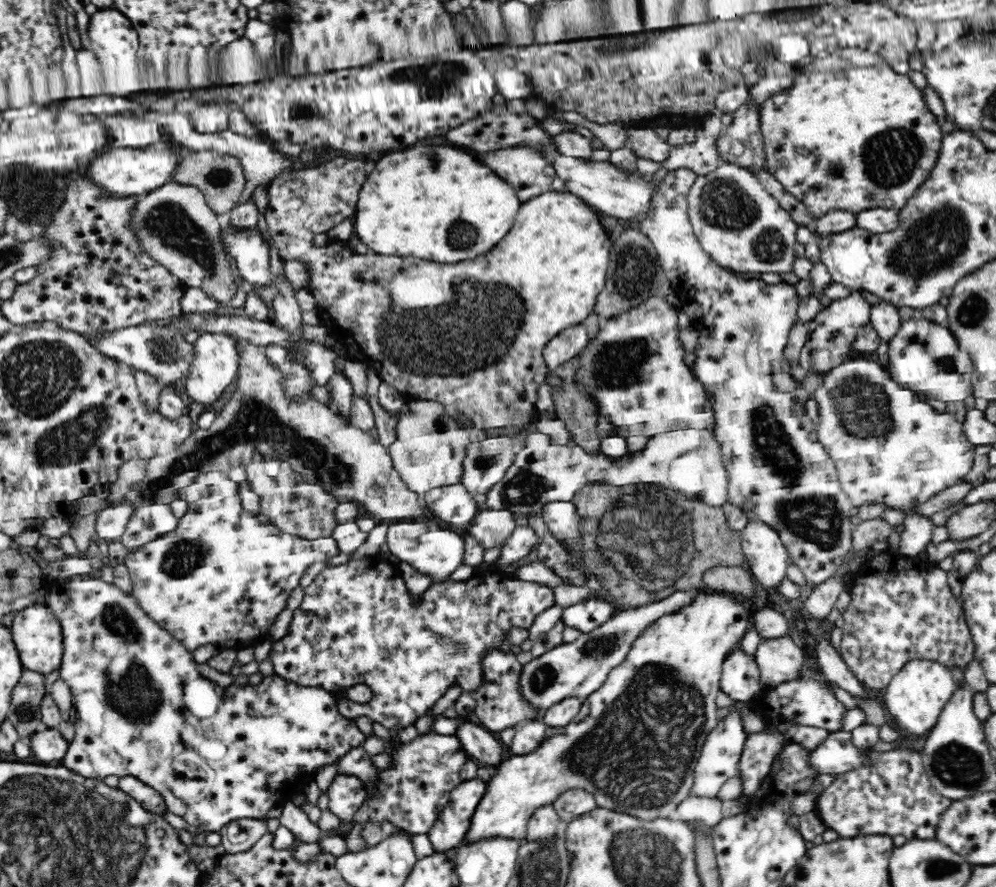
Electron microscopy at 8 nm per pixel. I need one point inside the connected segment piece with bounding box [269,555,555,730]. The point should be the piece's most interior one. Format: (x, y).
(356, 624)

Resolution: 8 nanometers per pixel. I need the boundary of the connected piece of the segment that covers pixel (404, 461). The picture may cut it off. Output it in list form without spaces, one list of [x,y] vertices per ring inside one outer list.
[[[404,413],[395,428],[397,437],[387,446],[393,469],[420,496],[432,488],[461,482],[464,447],[470,442],[469,431],[462,430],[450,414],[416,415]]]

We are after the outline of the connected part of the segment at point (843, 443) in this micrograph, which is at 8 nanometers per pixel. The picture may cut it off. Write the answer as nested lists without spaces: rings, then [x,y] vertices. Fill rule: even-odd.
[[[867,358],[855,359],[838,364],[828,371],[821,385],[814,392],[815,408],[819,413],[818,438],[830,458],[834,460],[842,490],[850,497],[854,506],[865,502],[882,502],[890,509],[902,508],[908,512],[897,552],[915,557],[931,541],[934,525],[928,517],[911,512],[910,507],[926,502],[938,492],[962,481],[972,470],[975,446],[968,440],[963,425],[951,413],[940,414],[926,402],[920,402],[914,392],[902,388],[890,379],[886,368]]]

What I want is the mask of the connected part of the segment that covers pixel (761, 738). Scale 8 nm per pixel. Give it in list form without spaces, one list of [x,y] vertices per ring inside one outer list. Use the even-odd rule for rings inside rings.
[[[763,716],[766,721],[766,730],[761,734],[750,735],[746,742],[746,747],[741,755],[740,760],[740,774],[745,777],[745,786],[743,787],[744,796],[752,796],[761,789],[762,784],[768,776],[771,775],[771,764],[775,760],[777,755],[780,755],[785,748],[784,736],[777,732],[774,735],[770,735],[771,725],[767,716]]]

